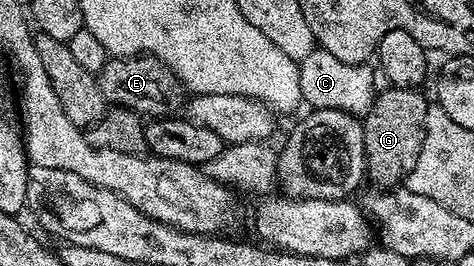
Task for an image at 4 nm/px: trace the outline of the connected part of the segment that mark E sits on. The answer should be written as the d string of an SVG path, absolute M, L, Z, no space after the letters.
M155 54L113 55L106 62L106 66L102 66L102 70L95 73L95 78L98 90L102 90L109 105L128 108L142 118L172 118L179 113L176 111L186 104L185 85L181 84L179 76L172 73L170 66L166 66Z

